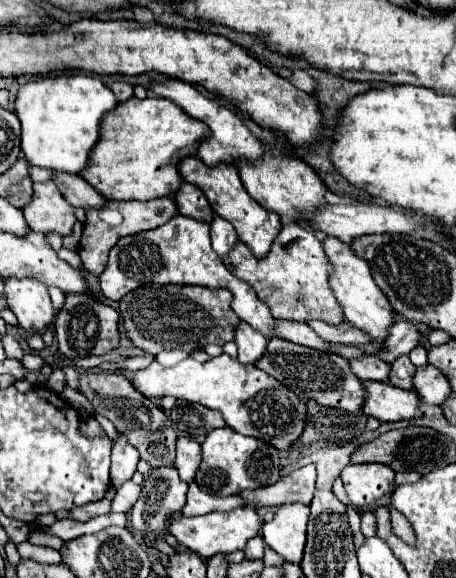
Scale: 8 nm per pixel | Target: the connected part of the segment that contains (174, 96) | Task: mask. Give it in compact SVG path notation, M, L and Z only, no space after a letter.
M154 75L152 77L152 83L150 83L150 91L156 95L156 97L164 97L164 99L170 99L174 101L180 109L184 109L190 117L198 119L198 121L204 121L212 135L200 143L198 147L198 159L202 159L206 165L218 165L218 163L234 163L236 157L244 157L248 161L256 161L262 157L264 153L264 145L248 131L248 127L226 107L218 105L216 101L204 97L202 93L198 93L198 89L194 89L190 83L184 83L180 79L172 79L172 77L164 77L164 75Z

